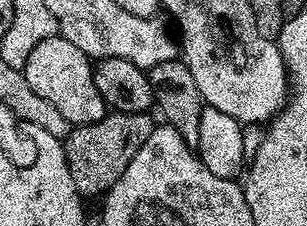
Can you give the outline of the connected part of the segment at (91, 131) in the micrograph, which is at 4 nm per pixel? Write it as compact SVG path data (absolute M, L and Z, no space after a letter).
M106 113L103 120L86 126L73 126L68 136L63 139L67 168L71 168L71 180L75 180L75 188L82 199L89 200L98 194L104 196L109 189L123 176L127 164L139 152L143 140L153 130L154 119L149 119L148 113L118 114Z

